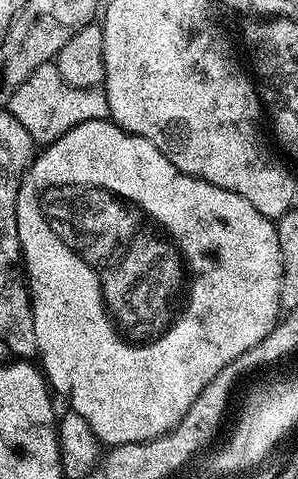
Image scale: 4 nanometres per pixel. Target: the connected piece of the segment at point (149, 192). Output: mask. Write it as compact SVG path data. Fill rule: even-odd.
M108 118L74 126L41 152L44 153L41 156L39 153L33 159L20 182L16 195L16 225L22 271L26 277L28 295L32 297L34 338L42 371L51 391L57 397L65 396L68 399L67 407L90 422L90 430L94 430L101 445L141 444L153 440L176 426L186 410L190 410L198 394L202 394L218 370L222 370L222 366L234 362L238 354L258 346L258 342L262 342L262 338L276 328L282 316L278 302L282 262L275 223L258 214L258 210L254 210L254 206L250 206L250 202L239 194L222 190L178 170L178 166L174 166L174 162L170 162L170 158L166 158L158 146L133 132L125 132Z

